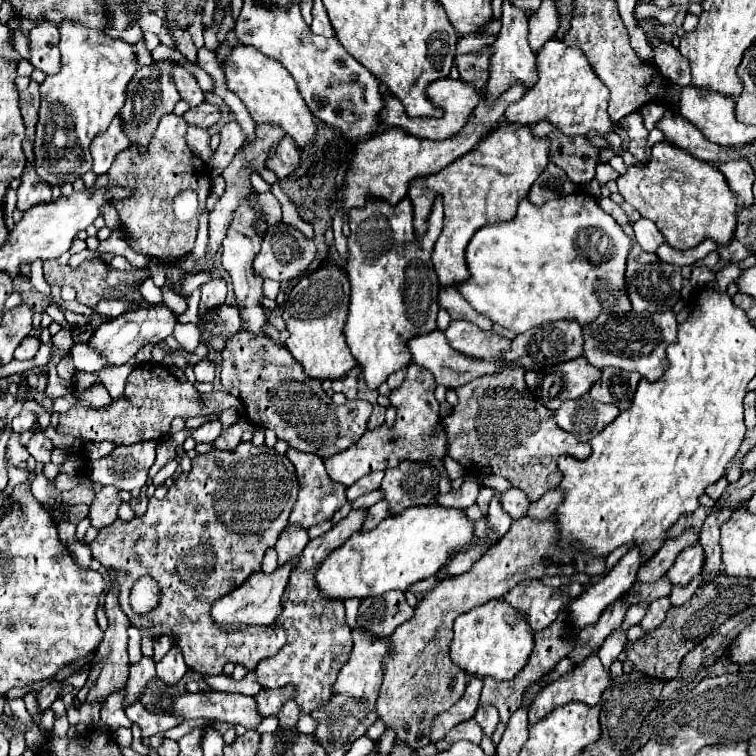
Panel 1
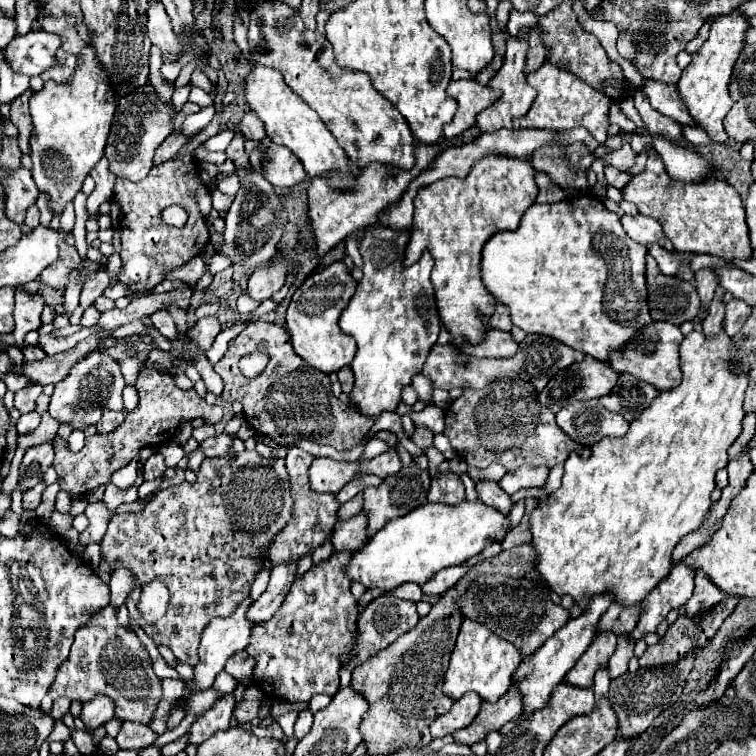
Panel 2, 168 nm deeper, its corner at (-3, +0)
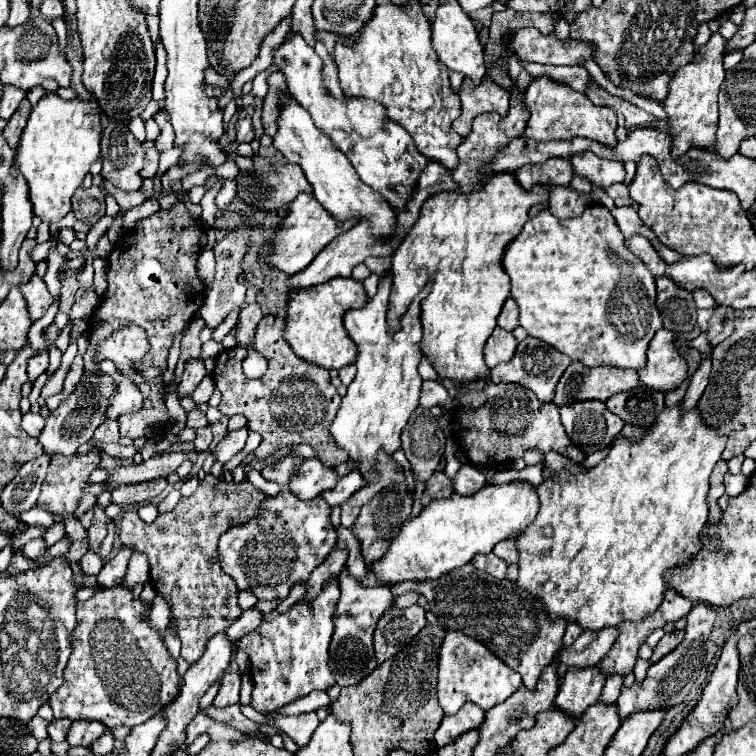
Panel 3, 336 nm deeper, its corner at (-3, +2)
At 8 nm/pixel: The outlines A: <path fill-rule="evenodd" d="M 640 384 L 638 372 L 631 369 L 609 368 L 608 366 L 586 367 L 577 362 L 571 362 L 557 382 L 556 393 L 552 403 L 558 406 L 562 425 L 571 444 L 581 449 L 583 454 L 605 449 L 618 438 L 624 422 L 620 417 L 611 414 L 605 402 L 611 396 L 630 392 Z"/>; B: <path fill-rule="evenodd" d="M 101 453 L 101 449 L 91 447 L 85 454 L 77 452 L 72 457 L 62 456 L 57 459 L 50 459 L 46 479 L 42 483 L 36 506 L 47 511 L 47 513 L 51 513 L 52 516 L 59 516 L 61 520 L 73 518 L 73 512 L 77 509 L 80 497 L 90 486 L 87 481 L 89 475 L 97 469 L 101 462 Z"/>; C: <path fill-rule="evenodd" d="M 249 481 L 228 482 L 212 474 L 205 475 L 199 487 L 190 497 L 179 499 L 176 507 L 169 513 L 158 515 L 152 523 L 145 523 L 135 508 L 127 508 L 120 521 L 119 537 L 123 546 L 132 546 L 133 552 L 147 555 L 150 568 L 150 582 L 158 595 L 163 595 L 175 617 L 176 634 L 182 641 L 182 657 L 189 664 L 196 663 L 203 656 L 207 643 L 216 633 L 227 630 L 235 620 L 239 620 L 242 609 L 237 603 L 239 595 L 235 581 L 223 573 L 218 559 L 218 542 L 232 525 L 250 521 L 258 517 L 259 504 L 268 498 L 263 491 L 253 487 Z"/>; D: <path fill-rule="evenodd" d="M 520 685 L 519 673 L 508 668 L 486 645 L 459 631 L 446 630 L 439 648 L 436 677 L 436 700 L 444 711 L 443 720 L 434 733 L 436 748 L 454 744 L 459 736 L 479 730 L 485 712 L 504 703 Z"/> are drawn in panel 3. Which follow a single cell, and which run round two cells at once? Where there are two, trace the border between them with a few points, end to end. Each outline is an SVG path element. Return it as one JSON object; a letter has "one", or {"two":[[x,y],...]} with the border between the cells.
{"A":{"two":[[604,402],[597,399],[575,400],[563,404],[559,408]]},"B":"one","C":"one","D":{"two":[[484,712],[476,704],[468,701],[457,712],[444,715]]}}

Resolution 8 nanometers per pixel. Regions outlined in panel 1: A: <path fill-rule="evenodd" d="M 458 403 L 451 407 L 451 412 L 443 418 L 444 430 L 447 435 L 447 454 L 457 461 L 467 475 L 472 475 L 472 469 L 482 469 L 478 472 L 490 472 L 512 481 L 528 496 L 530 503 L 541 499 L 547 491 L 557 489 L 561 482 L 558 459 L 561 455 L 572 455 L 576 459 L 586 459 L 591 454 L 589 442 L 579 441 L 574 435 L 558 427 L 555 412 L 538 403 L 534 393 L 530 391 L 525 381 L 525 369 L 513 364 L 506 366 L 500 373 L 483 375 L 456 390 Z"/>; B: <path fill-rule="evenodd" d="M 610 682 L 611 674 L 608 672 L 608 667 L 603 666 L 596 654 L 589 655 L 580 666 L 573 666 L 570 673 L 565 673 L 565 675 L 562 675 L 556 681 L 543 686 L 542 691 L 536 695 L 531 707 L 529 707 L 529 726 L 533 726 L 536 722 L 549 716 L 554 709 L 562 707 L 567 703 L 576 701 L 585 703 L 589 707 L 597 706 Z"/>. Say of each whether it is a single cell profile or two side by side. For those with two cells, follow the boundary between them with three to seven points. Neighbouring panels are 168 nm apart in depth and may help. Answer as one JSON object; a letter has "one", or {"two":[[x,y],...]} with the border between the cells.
{"A":"one","B":"one"}

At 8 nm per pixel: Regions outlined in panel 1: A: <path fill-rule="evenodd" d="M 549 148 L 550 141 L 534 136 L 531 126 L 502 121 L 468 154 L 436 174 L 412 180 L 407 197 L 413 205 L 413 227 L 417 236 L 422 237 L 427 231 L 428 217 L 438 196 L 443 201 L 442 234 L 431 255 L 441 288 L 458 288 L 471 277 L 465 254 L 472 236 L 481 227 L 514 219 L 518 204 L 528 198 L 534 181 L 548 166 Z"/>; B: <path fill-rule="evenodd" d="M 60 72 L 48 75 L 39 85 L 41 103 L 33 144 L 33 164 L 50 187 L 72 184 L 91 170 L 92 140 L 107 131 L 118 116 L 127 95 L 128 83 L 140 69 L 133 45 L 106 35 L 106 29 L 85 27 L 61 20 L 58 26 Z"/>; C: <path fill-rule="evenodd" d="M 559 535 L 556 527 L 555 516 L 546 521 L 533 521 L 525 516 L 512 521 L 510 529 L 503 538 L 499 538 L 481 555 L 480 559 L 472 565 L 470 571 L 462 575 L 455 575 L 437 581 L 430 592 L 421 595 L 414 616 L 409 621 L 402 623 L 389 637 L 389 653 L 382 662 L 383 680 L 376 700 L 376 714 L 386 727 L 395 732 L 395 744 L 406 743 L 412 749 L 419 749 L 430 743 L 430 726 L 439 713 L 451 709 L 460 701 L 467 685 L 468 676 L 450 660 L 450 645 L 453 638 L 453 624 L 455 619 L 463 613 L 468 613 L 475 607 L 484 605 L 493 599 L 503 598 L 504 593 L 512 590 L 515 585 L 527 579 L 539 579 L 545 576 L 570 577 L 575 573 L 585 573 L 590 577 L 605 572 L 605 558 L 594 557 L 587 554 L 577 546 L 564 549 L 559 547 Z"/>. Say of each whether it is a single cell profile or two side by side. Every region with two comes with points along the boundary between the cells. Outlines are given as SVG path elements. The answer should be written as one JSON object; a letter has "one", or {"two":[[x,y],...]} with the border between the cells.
{"A":"one","B":"one","C":"one"}

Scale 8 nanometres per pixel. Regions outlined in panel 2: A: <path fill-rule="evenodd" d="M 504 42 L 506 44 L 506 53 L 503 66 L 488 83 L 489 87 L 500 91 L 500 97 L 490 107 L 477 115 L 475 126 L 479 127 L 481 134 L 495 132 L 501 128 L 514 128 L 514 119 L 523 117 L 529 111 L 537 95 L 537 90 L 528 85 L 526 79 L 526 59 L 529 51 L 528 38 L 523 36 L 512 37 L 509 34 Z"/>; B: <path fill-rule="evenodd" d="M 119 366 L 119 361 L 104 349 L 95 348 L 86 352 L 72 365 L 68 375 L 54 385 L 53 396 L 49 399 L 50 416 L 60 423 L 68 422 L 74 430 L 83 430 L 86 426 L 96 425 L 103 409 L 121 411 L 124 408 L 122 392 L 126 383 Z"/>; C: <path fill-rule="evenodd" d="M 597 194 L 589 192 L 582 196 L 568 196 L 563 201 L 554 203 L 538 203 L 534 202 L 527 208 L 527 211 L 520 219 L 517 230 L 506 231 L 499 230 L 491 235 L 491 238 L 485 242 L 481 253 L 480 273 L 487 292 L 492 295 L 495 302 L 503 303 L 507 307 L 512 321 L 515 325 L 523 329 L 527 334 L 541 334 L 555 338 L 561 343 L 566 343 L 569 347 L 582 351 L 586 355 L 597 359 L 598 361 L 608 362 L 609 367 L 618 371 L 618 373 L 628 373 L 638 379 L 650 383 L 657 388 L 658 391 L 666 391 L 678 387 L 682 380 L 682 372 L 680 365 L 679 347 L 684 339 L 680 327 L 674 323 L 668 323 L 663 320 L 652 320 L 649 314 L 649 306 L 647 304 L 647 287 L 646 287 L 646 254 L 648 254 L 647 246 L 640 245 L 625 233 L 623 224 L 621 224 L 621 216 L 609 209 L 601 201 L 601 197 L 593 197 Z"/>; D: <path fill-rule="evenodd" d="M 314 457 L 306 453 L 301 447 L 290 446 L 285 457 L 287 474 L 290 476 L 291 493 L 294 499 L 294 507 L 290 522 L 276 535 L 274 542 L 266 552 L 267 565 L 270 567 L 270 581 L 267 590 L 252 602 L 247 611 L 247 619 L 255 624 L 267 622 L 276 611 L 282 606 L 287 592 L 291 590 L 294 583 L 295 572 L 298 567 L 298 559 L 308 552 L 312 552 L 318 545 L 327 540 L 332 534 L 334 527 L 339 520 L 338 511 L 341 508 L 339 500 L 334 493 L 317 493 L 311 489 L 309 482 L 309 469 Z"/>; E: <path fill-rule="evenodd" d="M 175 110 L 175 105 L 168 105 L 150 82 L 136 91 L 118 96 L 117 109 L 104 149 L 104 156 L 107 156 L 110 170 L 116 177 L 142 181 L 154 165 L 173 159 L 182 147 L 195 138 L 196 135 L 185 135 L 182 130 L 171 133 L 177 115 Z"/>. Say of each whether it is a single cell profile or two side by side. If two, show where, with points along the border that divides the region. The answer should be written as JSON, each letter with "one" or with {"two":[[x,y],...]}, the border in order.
{"A":"one","B":"one","C":{"two":[[652,320],[642,326],[622,347],[614,349],[607,357],[608,361]]},"D":{"two":[[298,558],[287,559],[277,563],[271,569]]},"E":{"two":[[170,132],[155,150],[153,155],[154,164]]}}

